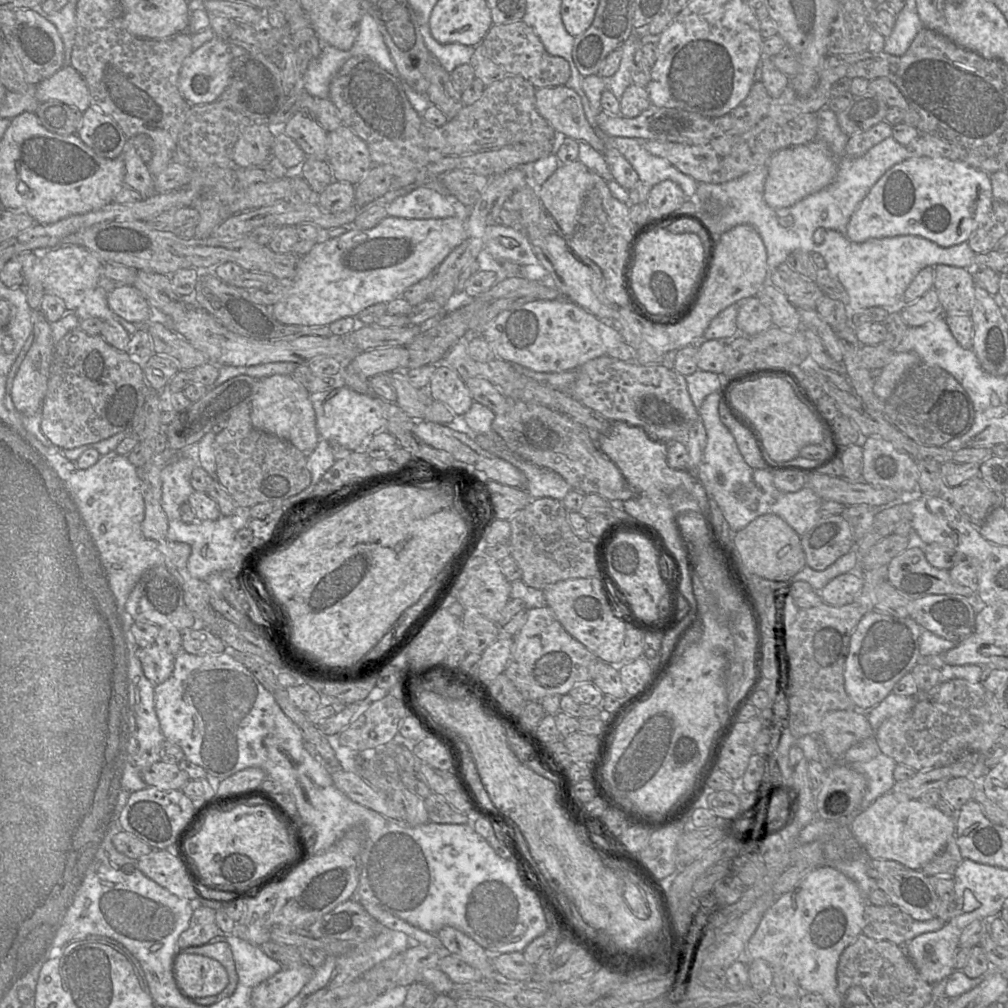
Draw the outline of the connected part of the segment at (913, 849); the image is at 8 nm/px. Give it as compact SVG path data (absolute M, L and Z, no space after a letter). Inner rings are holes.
M890 791L878 797L853 819L850 830L868 858L892 860L913 870L921 868L954 837L955 819L934 806Z

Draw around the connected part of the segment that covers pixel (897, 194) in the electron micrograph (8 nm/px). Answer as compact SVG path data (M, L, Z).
M910 157L887 170L884 175L873 185L865 198L861 201L856 211L851 216L845 231L845 236L852 242L862 243L870 239L913 235L928 239L941 247L950 247L967 242L970 235L984 225L990 216L994 201L989 174L977 170L968 164L943 157Z

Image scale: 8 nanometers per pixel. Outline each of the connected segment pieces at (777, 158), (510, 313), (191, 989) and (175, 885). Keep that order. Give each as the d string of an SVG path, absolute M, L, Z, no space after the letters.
M815 139L807 144L779 150L770 157L767 167L764 200L771 208L779 209L790 207L830 185L837 175L838 160L826 144Z
M562 296L556 300L535 300L503 310L485 327L483 337L496 357L542 373L577 370L585 363L607 355L624 341L611 323L603 322Z
M185 951L176 955L173 973L181 992L192 1000L217 995L229 983L227 971L219 961Z
M153 849L137 859L137 866L144 875L172 894L186 900L201 898L191 872L178 851Z

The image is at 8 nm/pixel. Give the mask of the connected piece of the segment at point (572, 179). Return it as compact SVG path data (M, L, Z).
M578 160L561 164L538 192L543 207L566 237L571 237L575 231L588 177L588 168Z

